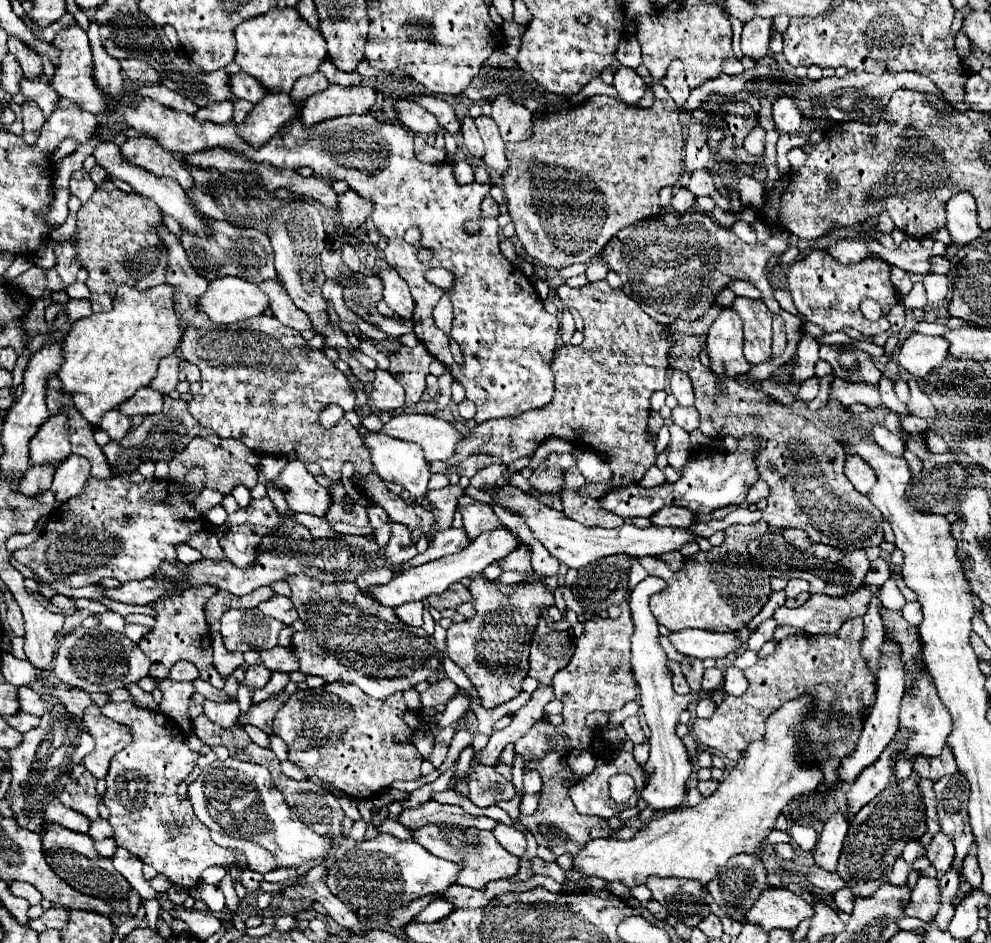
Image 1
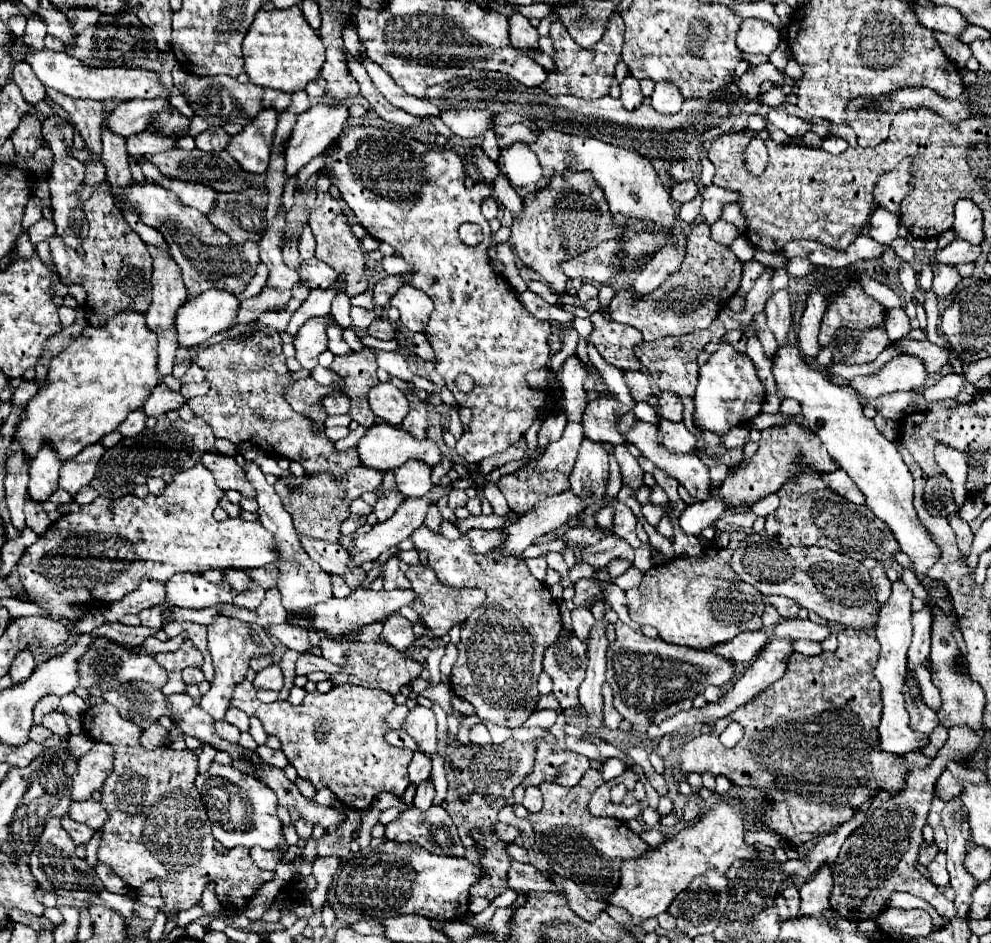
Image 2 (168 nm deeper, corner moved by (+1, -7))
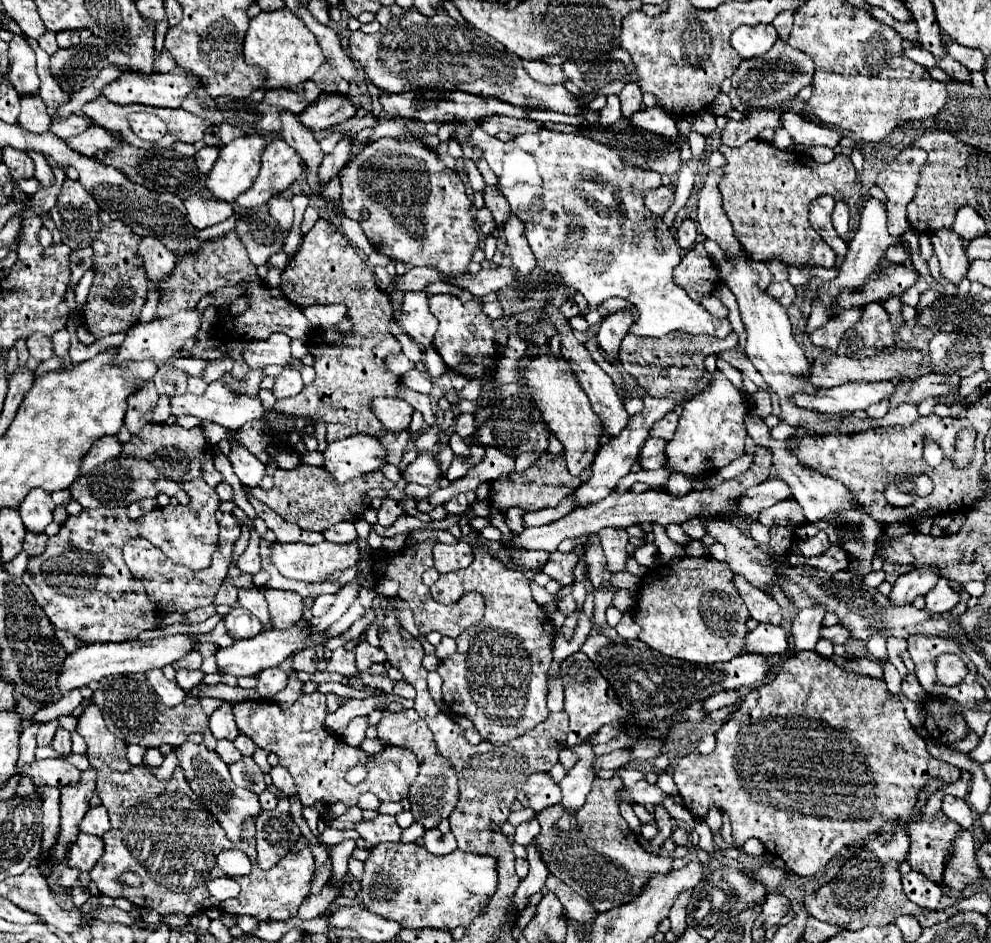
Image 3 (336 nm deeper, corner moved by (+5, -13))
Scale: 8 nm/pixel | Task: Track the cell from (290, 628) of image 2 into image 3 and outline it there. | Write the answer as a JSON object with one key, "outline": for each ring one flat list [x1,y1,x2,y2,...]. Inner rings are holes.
{"outline":[[302,649,294,655,292,659,294,669,296,671,304,671,304,673,314,673,318,669,318,655,314,649]]}

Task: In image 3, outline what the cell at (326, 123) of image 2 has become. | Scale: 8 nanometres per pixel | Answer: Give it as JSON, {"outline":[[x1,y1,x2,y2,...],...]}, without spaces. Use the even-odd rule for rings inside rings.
{"outline":[[282,139,270,141,262,153,262,169,252,189,236,199,240,209,254,209,264,205,270,197,286,191,302,173,302,159]]}

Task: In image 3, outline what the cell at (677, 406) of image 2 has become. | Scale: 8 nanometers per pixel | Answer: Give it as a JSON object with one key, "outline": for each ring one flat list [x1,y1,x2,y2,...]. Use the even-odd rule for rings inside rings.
{"outline":[[672,411,672,413,668,413,668,417,662,417,662,421,658,421,650,429,650,437,658,437,658,439,670,441,672,435,676,433,676,425,678,425,678,413]]}

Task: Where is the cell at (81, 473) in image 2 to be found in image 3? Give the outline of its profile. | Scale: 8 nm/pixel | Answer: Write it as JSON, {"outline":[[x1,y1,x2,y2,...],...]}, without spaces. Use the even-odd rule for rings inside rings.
{"outline":[[106,435,100,441,96,441,96,445,92,445,88,457,84,457,82,465,80,465,80,473,88,473,88,469,94,469,96,465,114,459,122,453,122,443,118,441,116,435]]}

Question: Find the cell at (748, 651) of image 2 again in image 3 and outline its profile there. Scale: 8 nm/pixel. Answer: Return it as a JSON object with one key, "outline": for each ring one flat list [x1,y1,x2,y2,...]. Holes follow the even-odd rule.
{"outline":[[760,623,746,637,746,651,760,655,786,655,790,651,788,631,784,627]]}

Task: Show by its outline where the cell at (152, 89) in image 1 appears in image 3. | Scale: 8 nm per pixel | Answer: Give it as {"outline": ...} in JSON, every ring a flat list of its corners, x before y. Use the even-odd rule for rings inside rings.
{"outline":[[92,125,84,133,66,139,66,145,84,157,94,157,98,149,112,149,112,145,118,145,118,141,112,137,112,133,104,133,104,129,96,129,96,125]]}

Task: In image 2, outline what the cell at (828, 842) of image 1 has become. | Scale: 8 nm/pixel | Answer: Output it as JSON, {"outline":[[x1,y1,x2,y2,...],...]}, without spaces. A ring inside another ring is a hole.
{"outline":[[822,865,802,887,800,887,800,911,798,915,818,917,828,909,828,897,832,893,832,867]]}

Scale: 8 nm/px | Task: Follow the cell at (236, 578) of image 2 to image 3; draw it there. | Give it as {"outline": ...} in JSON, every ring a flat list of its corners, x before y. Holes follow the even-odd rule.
{"outline":[[240,589,238,591,238,601,240,601,240,607,244,607,246,611,250,611,254,617,258,617,258,621,264,627,270,625,268,605,266,605,264,595,258,589]]}

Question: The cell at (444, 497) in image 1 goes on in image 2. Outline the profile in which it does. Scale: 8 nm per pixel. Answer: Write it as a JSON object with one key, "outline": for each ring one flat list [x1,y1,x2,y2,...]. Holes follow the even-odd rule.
{"outline":[[452,489,452,491,450,491,450,495,448,495,448,507,450,507,452,511,456,511,458,507,464,507,464,505,466,505,466,501,468,501,468,497,466,497,466,493,464,493,464,491]]}

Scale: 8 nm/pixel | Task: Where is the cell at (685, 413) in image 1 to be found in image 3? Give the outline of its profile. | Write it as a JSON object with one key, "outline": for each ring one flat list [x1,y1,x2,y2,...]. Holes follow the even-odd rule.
{"outline":[[648,437,646,443,640,449,640,467,642,469,660,469,664,467,664,445,666,441,658,441,654,437]]}

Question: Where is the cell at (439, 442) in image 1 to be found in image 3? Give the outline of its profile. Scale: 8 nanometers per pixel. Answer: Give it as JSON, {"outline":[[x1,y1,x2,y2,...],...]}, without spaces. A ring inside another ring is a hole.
{"outline":[[352,435,334,443,328,443,324,455,324,469,332,475,334,483,342,485,348,479,362,477,380,469,384,447,378,437]]}

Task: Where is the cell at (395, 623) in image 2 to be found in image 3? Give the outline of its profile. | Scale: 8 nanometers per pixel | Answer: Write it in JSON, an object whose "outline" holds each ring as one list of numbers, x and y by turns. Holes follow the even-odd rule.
{"outline":[[366,641,356,647,354,655,356,655,356,669,358,669,358,671,364,671,364,669,368,669,368,667,374,665,374,663,384,663,384,651,372,647,372,645,366,643]]}

